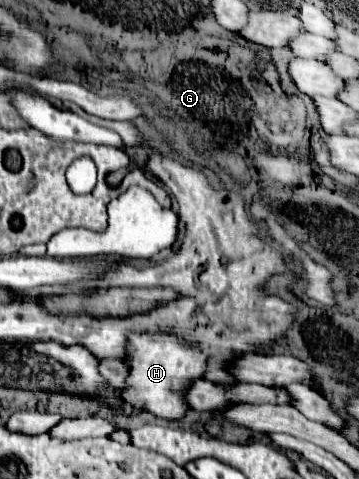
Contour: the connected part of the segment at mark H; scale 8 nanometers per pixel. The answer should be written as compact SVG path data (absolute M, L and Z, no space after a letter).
M132 334L126 360L130 364L130 386L122 390L124 400L164 420L182 418L188 410L188 404L180 396L180 390L188 386L186 380L202 378L204 356L200 354L200 350L184 346L180 338L170 334Z

